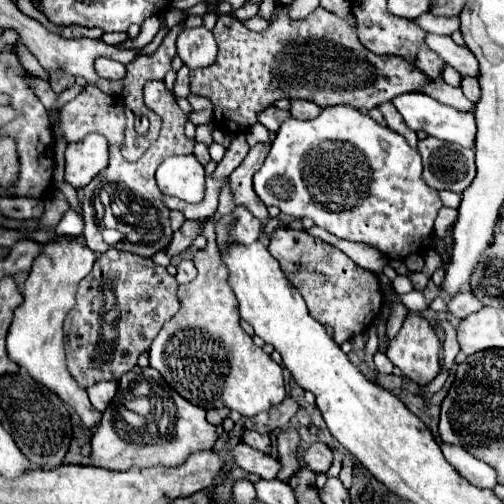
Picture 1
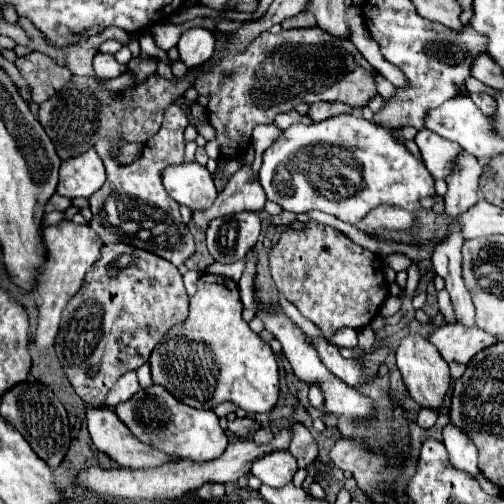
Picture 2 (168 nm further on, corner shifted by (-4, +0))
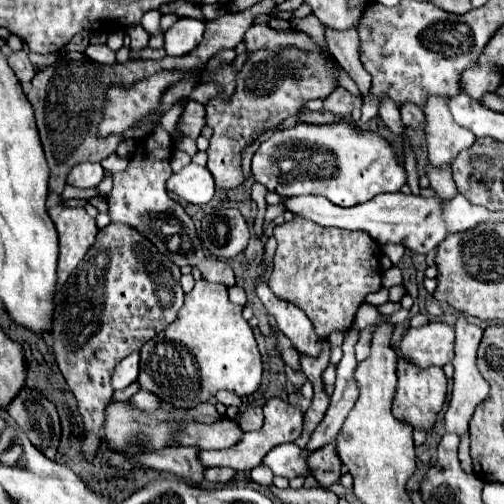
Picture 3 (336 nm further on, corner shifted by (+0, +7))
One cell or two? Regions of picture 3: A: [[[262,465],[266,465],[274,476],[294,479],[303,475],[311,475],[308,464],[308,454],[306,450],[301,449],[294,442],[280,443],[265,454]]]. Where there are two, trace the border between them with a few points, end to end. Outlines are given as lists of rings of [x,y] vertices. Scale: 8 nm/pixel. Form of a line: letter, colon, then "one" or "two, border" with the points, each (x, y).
A: one

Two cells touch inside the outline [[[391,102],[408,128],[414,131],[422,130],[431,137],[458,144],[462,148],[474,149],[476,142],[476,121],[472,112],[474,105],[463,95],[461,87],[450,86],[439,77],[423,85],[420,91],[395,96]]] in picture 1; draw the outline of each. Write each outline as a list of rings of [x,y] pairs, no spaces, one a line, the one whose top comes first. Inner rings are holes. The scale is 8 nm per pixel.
[[[442,77],[423,85],[420,93],[461,111],[472,111],[474,105],[462,93],[461,87],[446,84]]]
[[[420,91],[401,94],[391,100],[403,117],[406,126],[414,131],[422,130],[431,137],[458,144],[462,148],[474,149],[476,142],[476,121],[472,111],[461,111],[430,98]]]

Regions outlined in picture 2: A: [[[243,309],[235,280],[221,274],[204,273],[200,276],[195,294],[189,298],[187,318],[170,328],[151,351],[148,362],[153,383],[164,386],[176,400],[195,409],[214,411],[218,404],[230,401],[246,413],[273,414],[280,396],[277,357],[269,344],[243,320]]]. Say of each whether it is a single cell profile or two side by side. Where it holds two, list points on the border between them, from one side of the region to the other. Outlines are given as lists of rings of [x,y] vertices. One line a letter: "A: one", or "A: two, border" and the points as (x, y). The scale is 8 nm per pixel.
A: one

